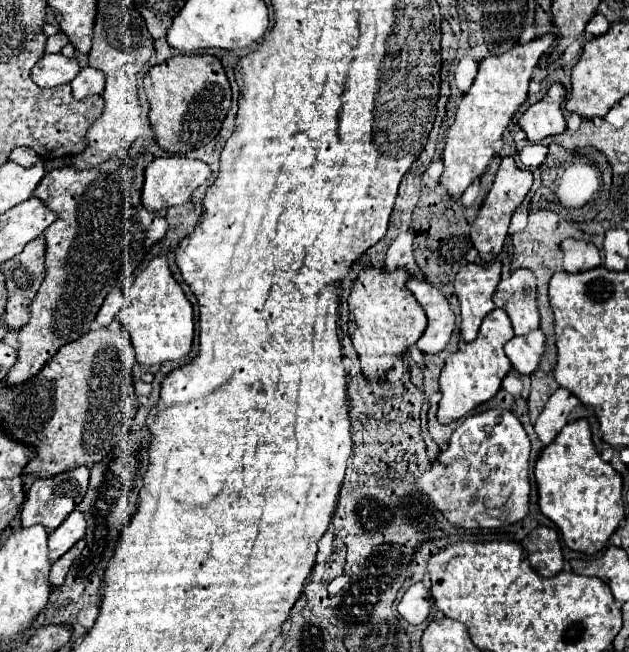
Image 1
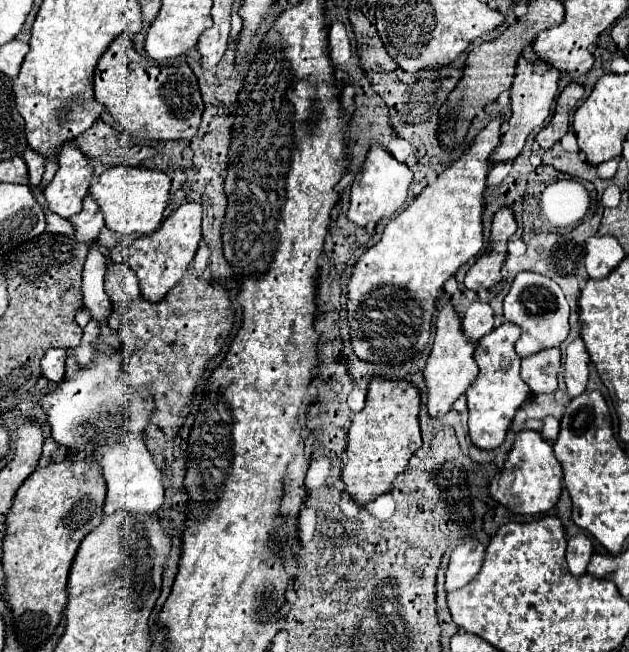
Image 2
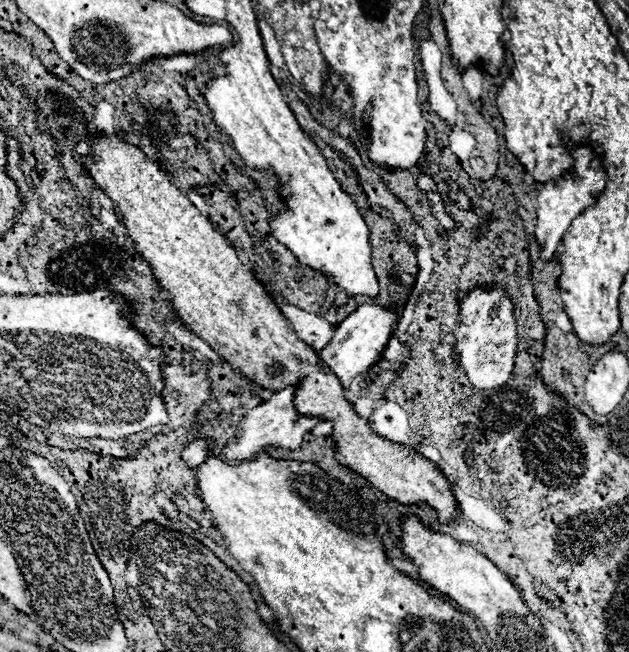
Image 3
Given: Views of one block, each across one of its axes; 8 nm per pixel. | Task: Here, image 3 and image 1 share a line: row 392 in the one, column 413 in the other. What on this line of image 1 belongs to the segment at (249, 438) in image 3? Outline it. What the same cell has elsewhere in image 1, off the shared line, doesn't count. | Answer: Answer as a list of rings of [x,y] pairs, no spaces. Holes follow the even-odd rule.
[[[412,276],[406,286],[422,304],[428,316],[428,326],[422,338],[416,342],[416,346],[424,354],[442,352],[454,330],[454,312],[450,308],[448,296],[442,290],[438,290],[434,284],[430,284],[428,280],[420,280],[418,276]]]

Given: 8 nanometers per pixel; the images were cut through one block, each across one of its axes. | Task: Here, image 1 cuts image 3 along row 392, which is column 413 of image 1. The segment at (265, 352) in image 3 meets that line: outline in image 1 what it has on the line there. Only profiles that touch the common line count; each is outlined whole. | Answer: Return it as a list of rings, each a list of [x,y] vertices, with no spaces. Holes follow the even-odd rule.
[[[364,268],[352,286],[352,294],[348,298],[348,332],[352,346],[358,352],[362,374],[368,382],[378,380],[392,370],[396,358],[400,358],[426,328],[426,314],[406,288],[410,276],[412,274],[408,270],[386,272]]]

